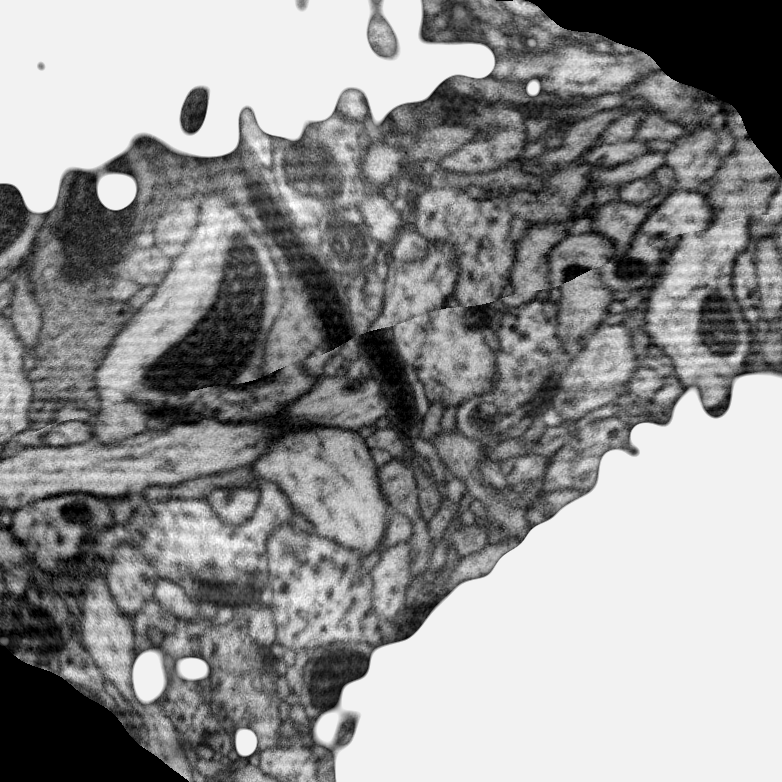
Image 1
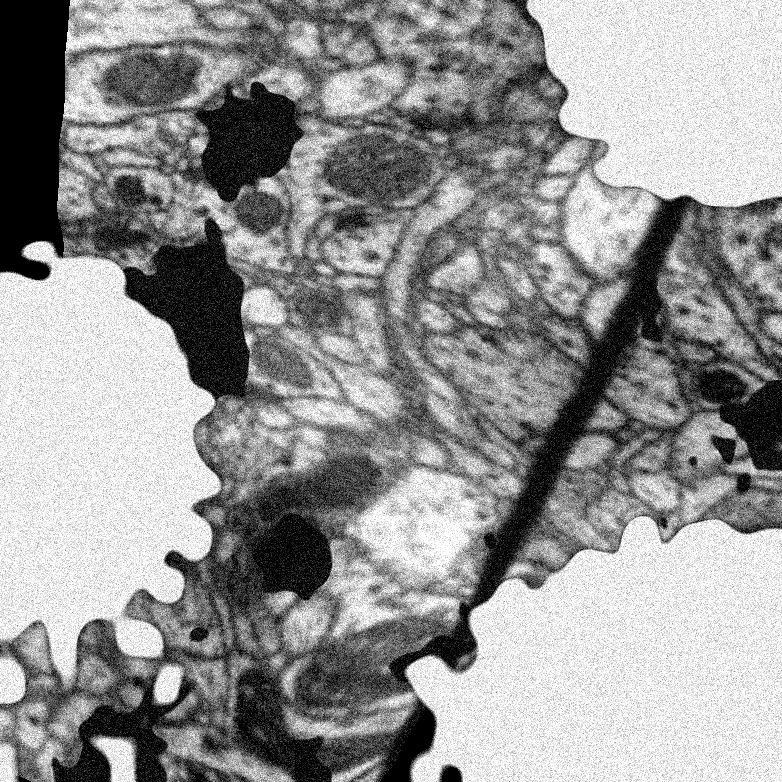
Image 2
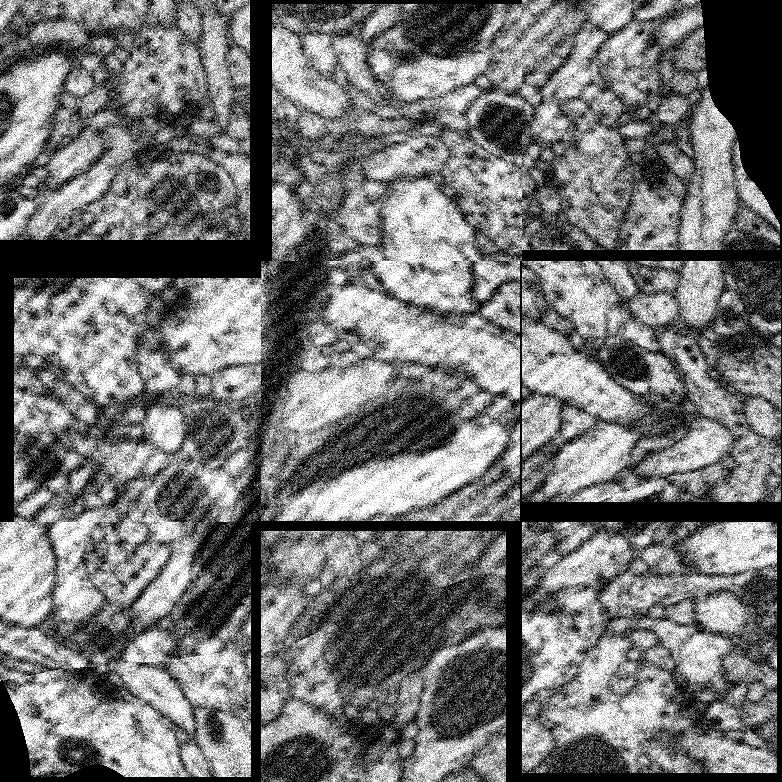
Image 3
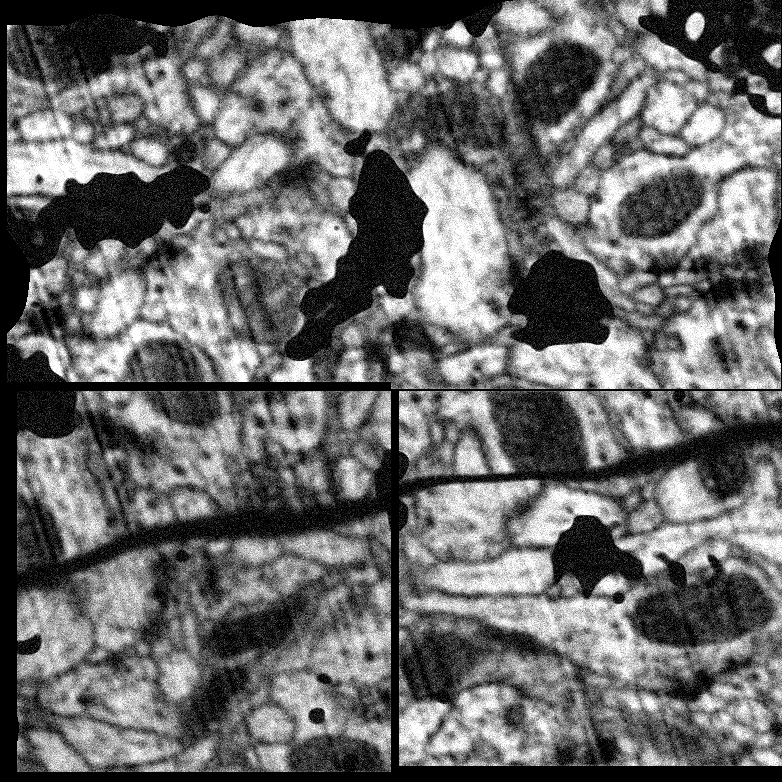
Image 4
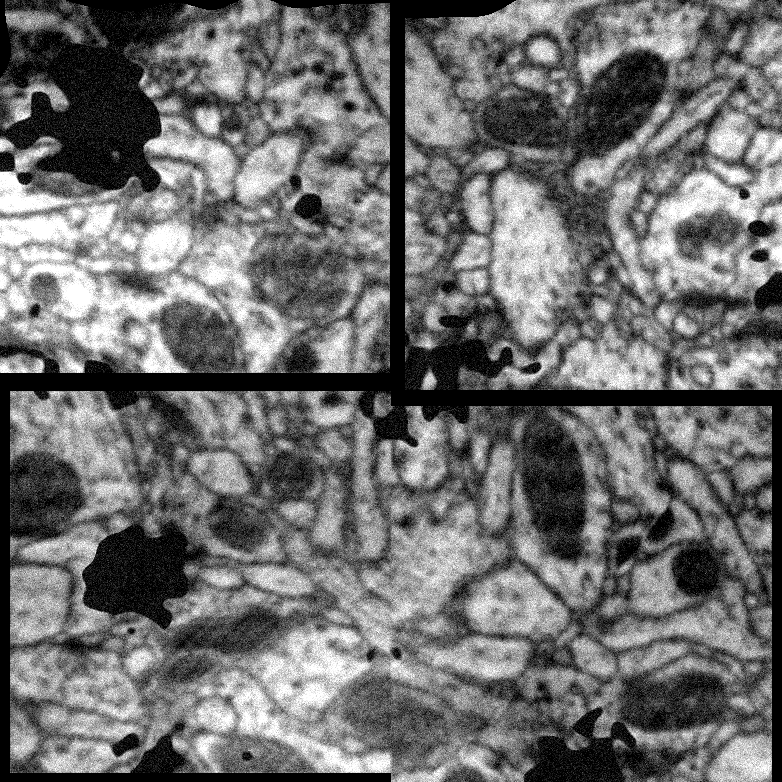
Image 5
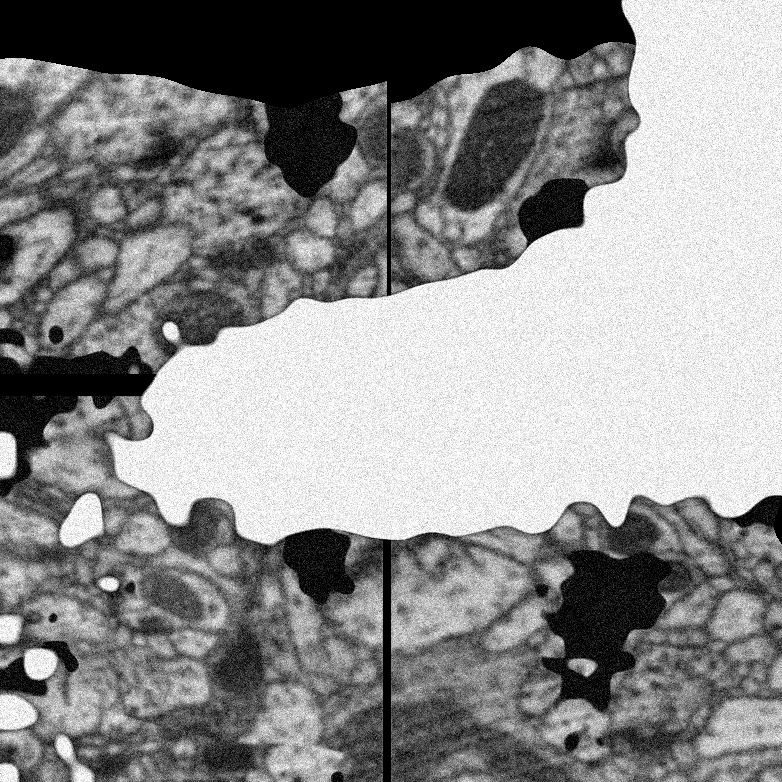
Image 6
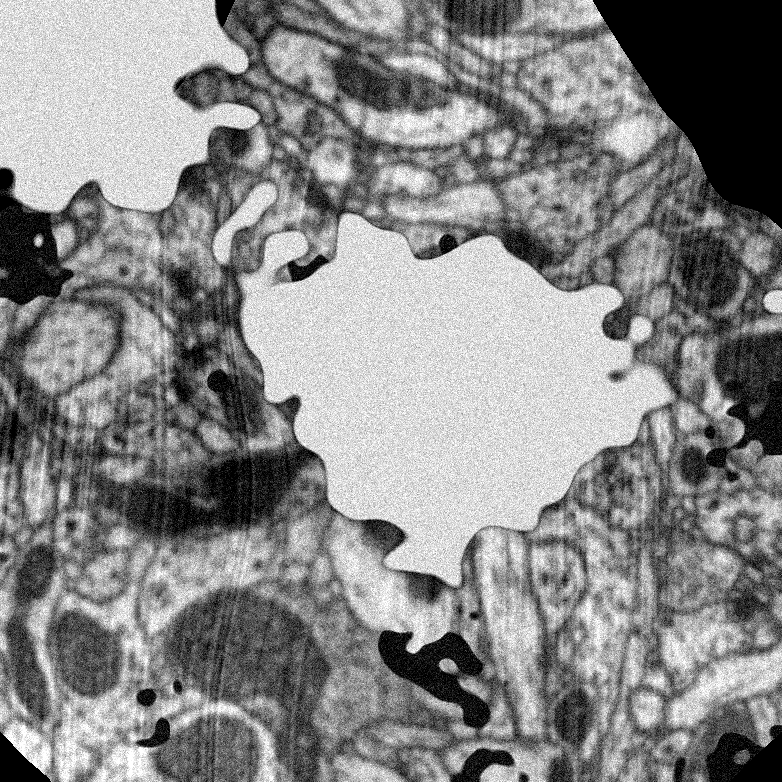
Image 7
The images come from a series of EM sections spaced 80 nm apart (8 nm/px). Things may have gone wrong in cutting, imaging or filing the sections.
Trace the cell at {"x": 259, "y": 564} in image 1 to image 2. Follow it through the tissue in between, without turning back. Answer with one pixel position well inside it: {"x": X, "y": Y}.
{"x": 686, "y": 274}

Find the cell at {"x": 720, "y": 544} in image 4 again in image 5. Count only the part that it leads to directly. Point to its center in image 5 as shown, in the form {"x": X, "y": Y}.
{"x": 637, "y": 663}

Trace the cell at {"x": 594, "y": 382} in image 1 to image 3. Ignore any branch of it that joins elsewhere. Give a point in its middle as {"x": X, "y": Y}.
{"x": 73, "y": 160}

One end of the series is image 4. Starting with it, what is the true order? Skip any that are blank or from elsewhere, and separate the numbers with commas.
4, 5, 2, 6, 7, 3, 1

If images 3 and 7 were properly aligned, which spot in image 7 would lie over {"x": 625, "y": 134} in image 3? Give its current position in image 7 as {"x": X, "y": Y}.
{"x": 752, "y": 575}

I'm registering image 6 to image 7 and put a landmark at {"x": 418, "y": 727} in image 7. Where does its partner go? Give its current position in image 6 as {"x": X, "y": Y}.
{"x": 537, "y": 652}

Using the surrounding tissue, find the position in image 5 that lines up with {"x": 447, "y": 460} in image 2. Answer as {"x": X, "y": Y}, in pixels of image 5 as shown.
{"x": 338, "y": 606}

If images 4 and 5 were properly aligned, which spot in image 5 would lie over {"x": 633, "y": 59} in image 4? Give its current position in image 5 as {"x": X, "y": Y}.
{"x": 698, "y": 74}

